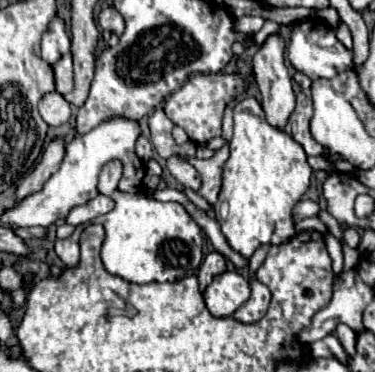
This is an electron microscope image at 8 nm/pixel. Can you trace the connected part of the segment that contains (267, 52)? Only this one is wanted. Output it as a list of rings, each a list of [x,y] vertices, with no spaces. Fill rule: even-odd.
[[[270,35],[254,55],[254,77],[262,93],[266,121],[276,129],[284,129],[294,111],[294,91],[284,65],[284,43],[280,35]]]

